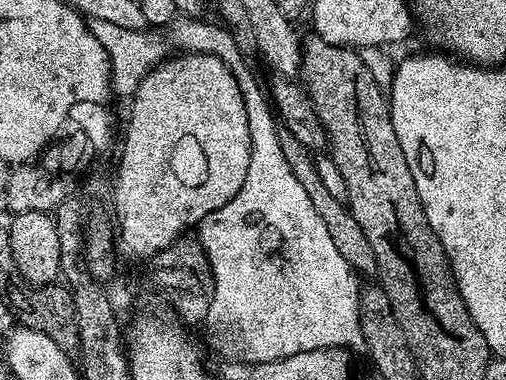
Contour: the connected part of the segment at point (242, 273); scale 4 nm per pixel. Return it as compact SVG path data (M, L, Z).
M203 19L197 24L188 24L188 44L208 44L208 52L234 74L246 105L250 132L250 170L246 170L242 190L226 206L206 214L198 226L198 239L212 268L214 294L207 323L212 324L213 346L224 355L225 361L241 360L244 364L264 364L267 360L315 348L359 349L364 343L360 329L361 283L357 273L344 263L342 254L338 254L322 218L318 218L310 197L302 190L298 178L294 178L294 170L290 170L282 154L276 133L278 120L265 89L264 92L260 89L235 40L223 27L215 28Z

